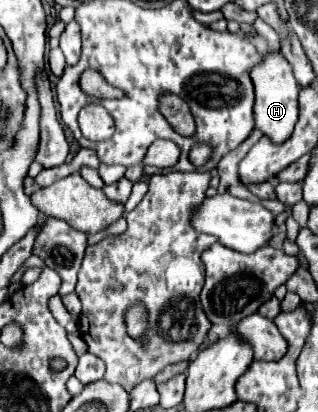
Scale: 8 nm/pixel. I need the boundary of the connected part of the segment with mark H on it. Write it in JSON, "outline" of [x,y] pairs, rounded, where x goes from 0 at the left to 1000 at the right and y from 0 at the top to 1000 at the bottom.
{"outline":[[[830,126],[824,150],[792,165],[786,189],[805,218],[805,252],[799,252],[805,311],[824,325],[849,330],[849,340],[868,350],[906,340],[937,296],[937,223],[943,223],[912,150],[893,141],[887,126]]]}

